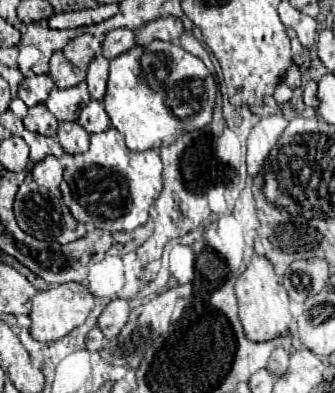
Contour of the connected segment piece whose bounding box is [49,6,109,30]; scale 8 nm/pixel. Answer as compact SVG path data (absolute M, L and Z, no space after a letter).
M99 6L97 10L77 10L77 12L61 12L61 14L53 14L49 18L49 26L57 28L57 30L65 30L65 28L79 28L79 26L89 26L95 24L93 14L109 14L107 6Z

